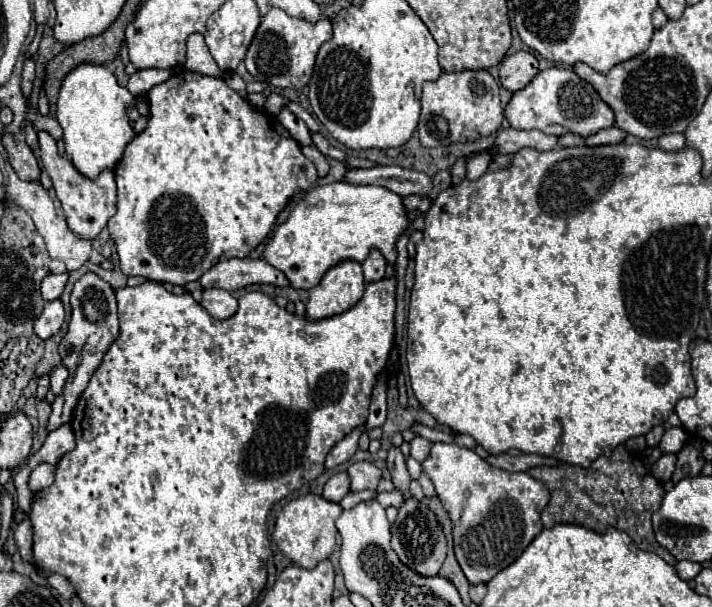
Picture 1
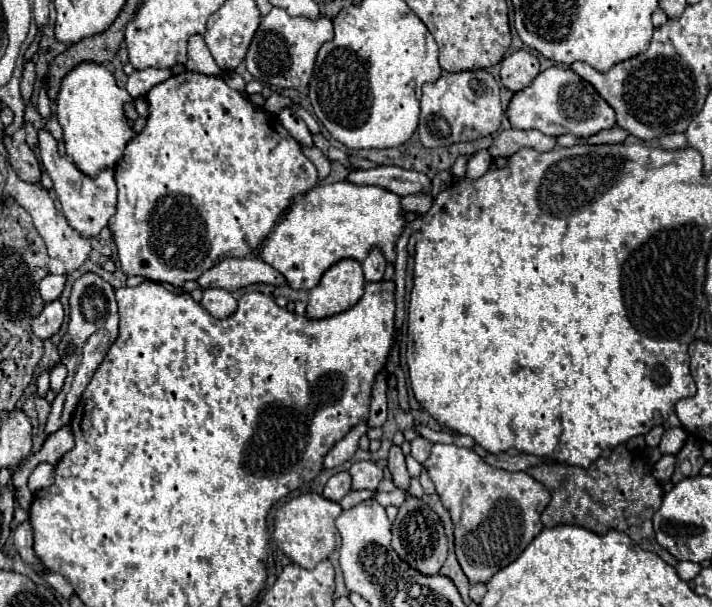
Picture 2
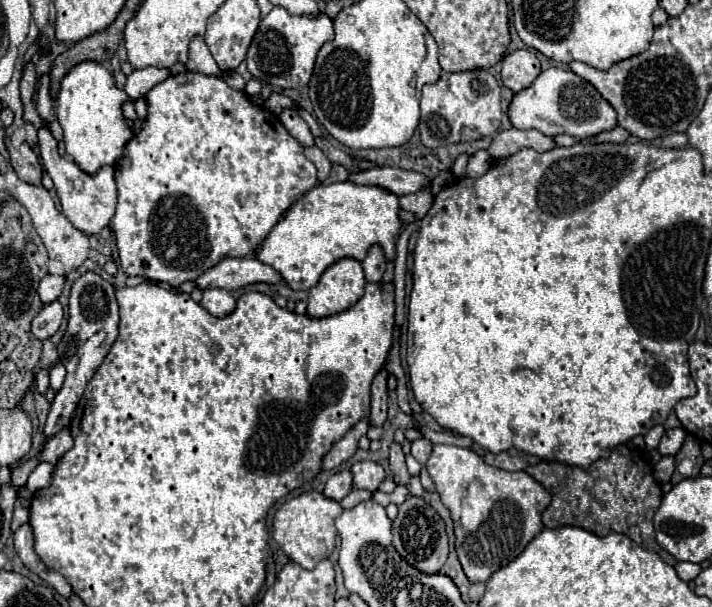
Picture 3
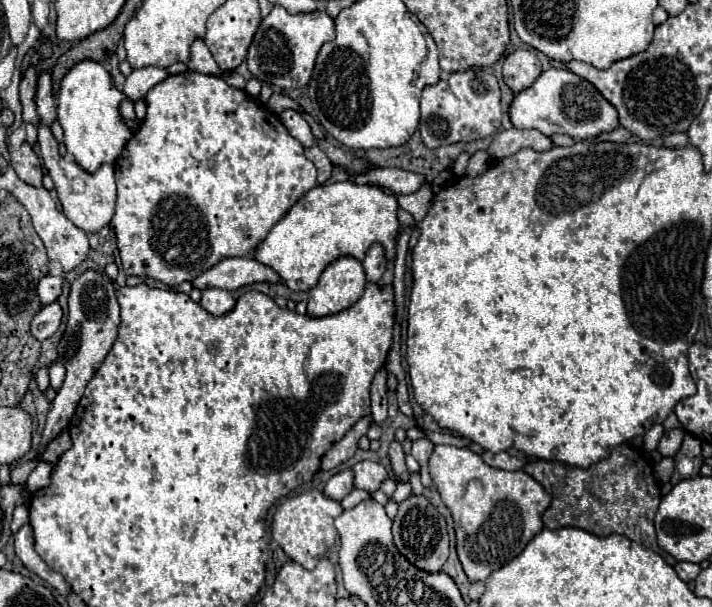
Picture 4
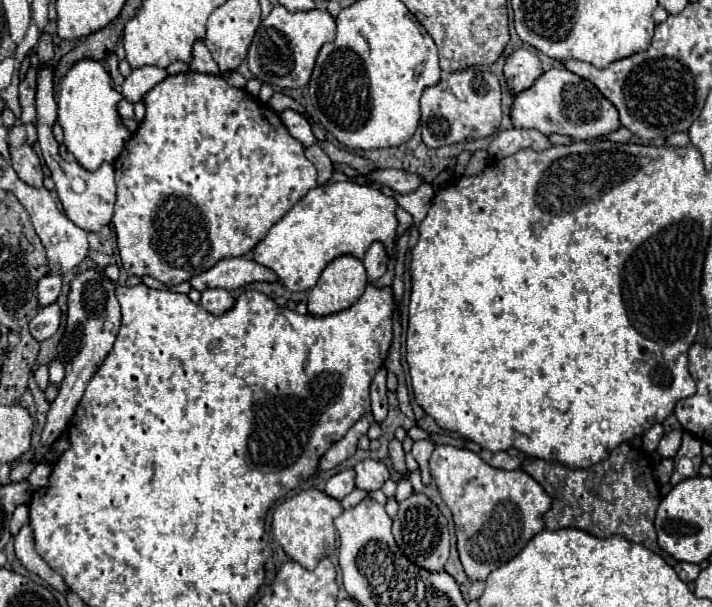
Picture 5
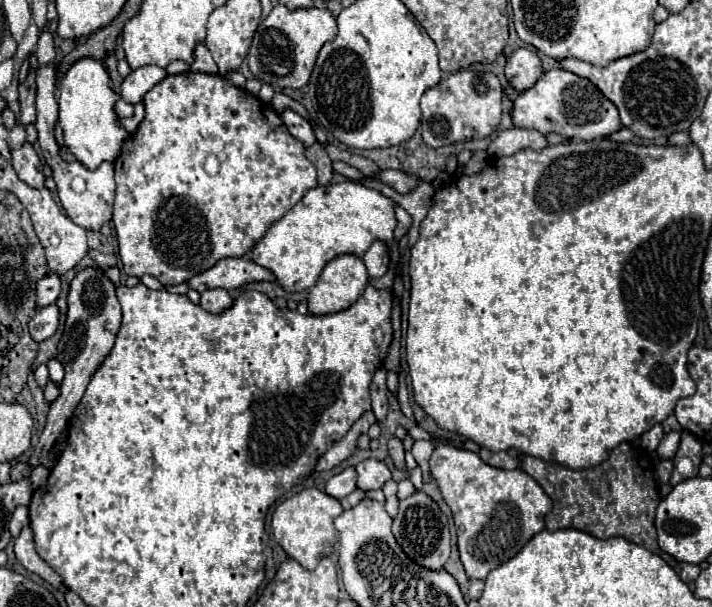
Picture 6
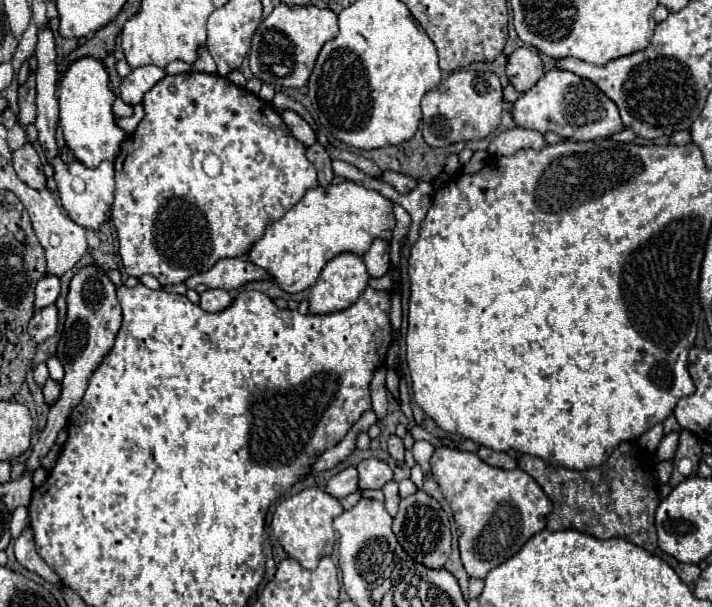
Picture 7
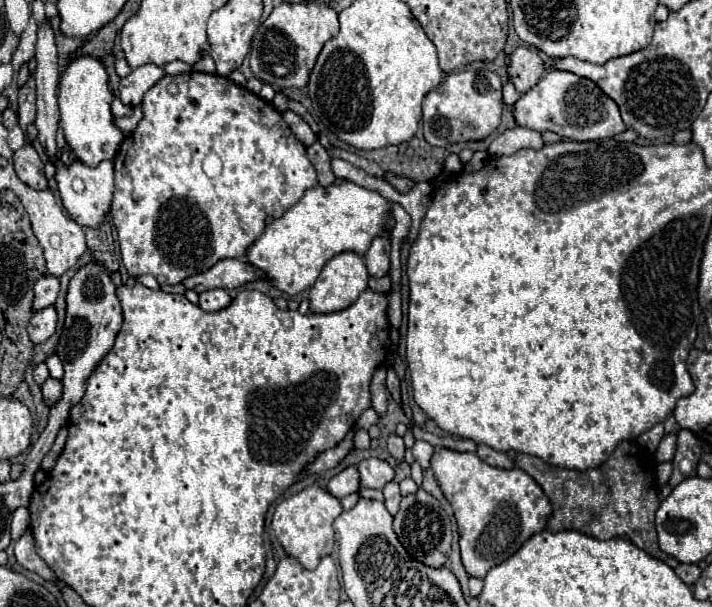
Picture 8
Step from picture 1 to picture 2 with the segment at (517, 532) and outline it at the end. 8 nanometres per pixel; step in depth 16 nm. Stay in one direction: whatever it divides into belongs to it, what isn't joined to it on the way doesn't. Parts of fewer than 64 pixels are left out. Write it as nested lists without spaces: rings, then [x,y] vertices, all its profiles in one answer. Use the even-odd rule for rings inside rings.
[[[434,444],[428,460],[422,464],[424,470],[428,472],[430,480],[436,486],[436,494],[440,496],[444,508],[450,512],[452,524],[454,524],[454,548],[456,548],[456,558],[470,580],[470,584],[476,582],[488,582],[498,570],[514,562],[526,546],[532,542],[534,536],[542,532],[542,520],[540,514],[550,502],[550,492],[534,480],[526,472],[506,472],[500,468],[494,468],[486,464],[474,450],[470,448],[460,448],[456,444]]]

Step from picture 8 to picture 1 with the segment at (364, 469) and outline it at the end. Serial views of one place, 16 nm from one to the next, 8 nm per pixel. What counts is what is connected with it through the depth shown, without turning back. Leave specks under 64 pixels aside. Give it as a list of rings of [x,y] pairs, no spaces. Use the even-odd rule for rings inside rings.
[[[354,462],[346,472],[350,476],[350,492],[376,490],[382,478],[382,472],[372,462]]]

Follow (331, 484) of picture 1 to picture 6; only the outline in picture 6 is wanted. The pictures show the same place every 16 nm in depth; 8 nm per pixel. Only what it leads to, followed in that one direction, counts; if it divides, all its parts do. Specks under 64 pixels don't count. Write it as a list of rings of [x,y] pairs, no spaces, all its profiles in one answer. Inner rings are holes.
[[[346,468],[342,470],[340,474],[332,476],[328,482],[326,482],[326,494],[336,498],[336,500],[342,500],[344,496],[348,496],[350,492],[356,490],[356,470],[354,468]]]

